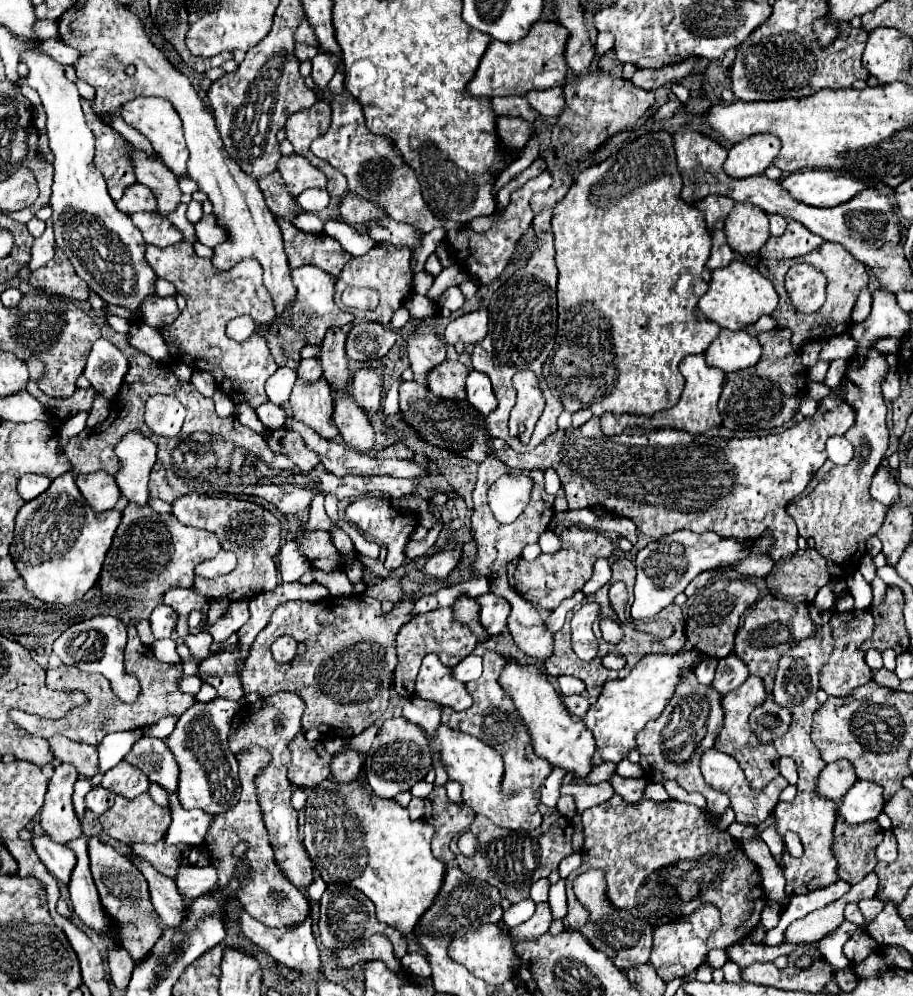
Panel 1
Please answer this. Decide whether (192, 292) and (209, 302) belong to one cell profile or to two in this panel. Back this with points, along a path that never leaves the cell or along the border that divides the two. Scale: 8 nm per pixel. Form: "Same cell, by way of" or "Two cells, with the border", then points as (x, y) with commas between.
Same cell, by way of (201, 294)

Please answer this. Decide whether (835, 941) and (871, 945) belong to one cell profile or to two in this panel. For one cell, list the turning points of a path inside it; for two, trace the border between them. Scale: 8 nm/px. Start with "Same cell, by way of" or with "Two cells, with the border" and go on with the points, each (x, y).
Two cells, with the border (854, 961), (849, 960), (843, 953), (844, 945), (846, 945), (857, 930), (866, 930)

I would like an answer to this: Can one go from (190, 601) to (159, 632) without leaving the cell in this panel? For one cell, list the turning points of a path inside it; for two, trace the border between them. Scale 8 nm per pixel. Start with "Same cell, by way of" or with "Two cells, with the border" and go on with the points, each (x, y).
Two cells, with the border (163, 602), (166, 605), (169, 605), (175, 612), (179, 613), (179, 621), (176, 630)

